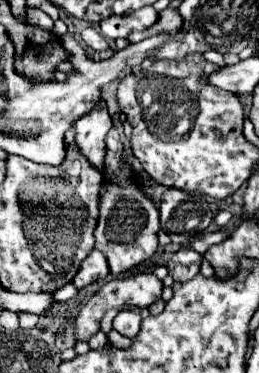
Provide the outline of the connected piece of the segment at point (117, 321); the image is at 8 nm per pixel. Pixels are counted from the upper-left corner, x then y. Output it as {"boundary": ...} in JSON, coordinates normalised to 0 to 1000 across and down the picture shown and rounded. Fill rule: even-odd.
{"boundary":[[[467,834],[436,855],[436,882],[498,909],[514,909],[537,893],[537,877],[544,877],[544,845],[521,834]]]}

